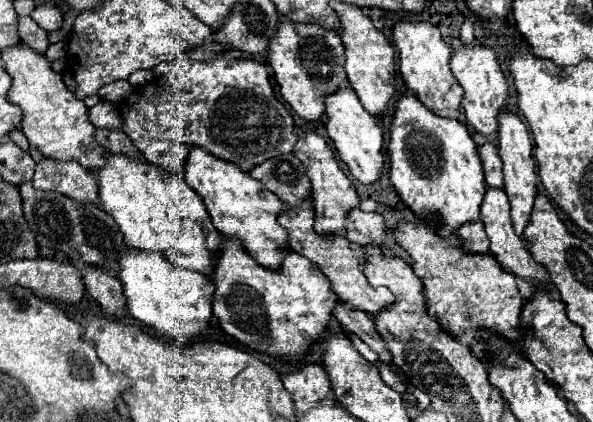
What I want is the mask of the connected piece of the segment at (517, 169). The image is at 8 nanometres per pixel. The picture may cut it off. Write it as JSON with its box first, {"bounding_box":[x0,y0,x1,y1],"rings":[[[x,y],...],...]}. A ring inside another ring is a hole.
{"bounding_box":[498,111,538,239],"rings":[[[504,111],[504,113],[500,113],[498,123],[500,123],[498,155],[504,163],[504,191],[510,199],[510,205],[512,205],[514,231],[518,233],[518,237],[524,239],[524,227],[530,223],[530,213],[532,213],[532,205],[536,199],[536,185],[538,185],[536,165],[534,165],[534,157],[532,157],[532,141],[530,141],[528,127],[522,123],[520,117]]]}

